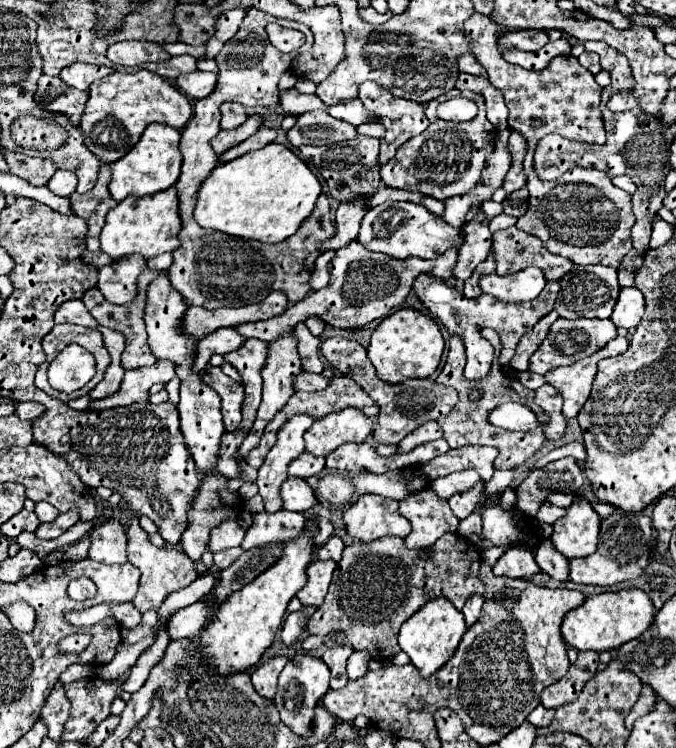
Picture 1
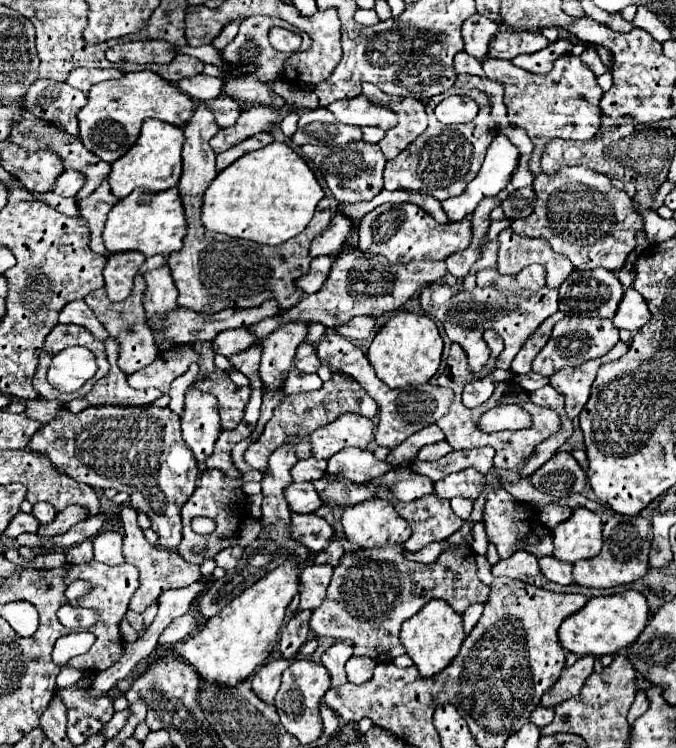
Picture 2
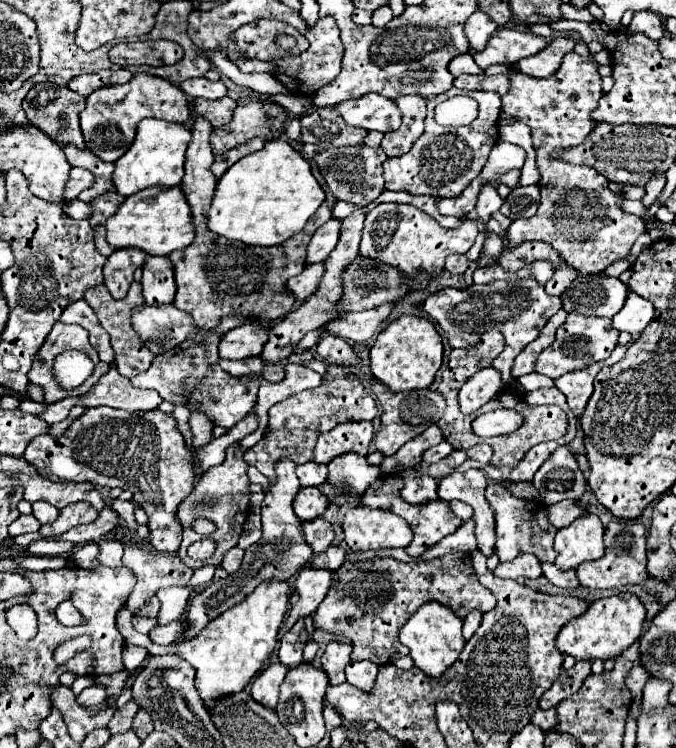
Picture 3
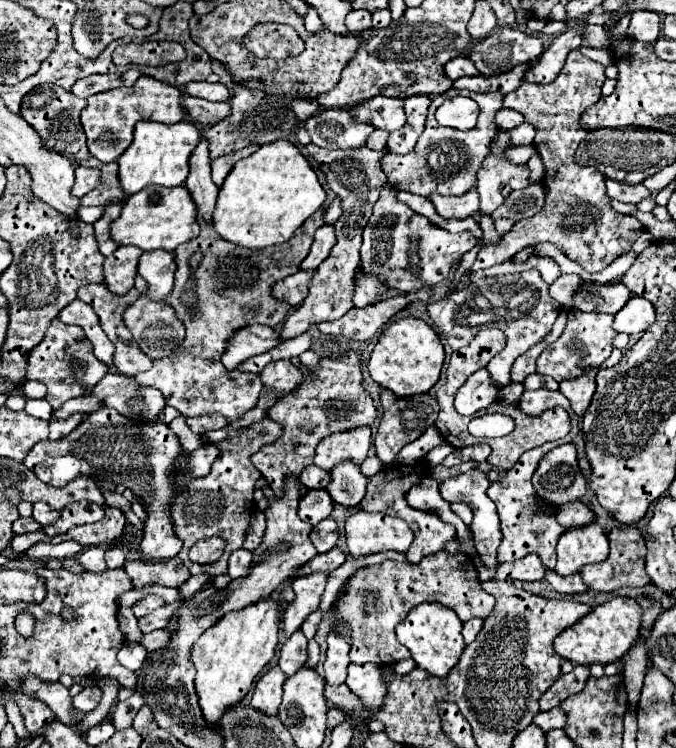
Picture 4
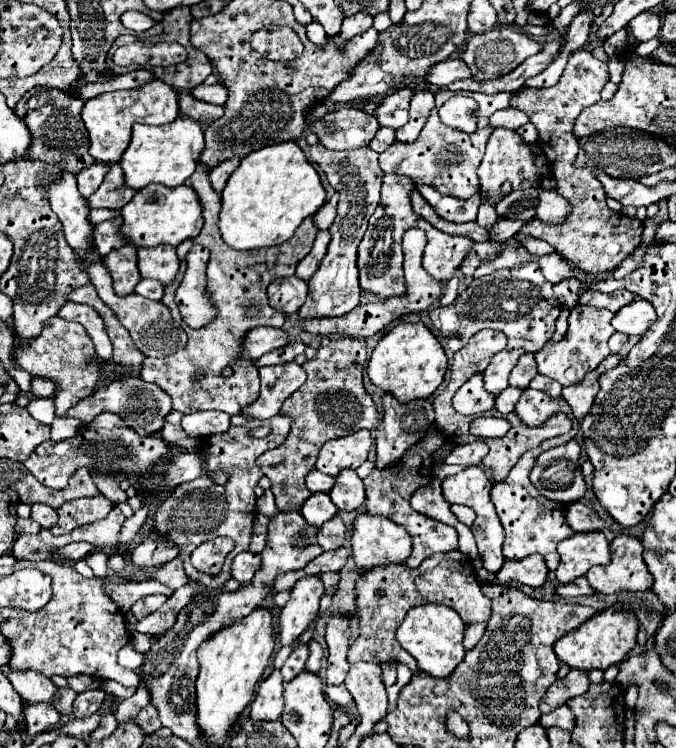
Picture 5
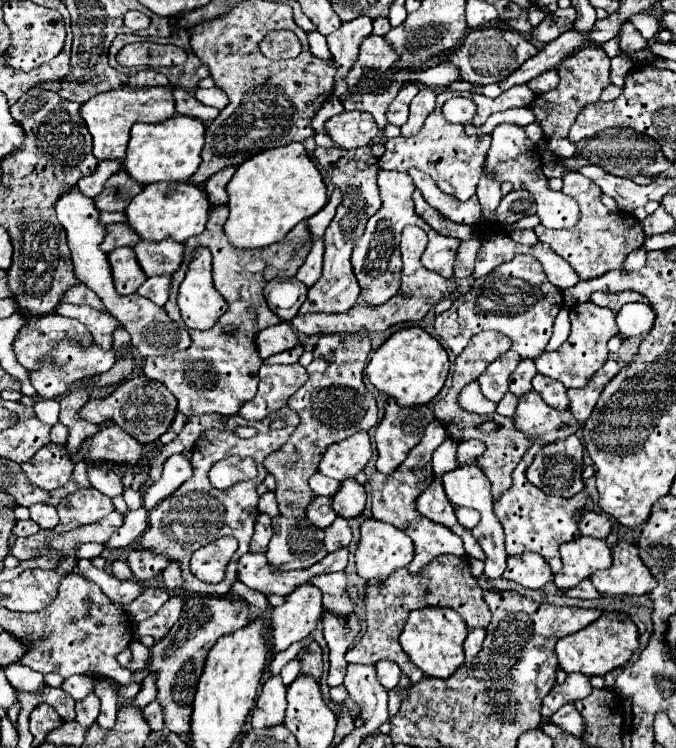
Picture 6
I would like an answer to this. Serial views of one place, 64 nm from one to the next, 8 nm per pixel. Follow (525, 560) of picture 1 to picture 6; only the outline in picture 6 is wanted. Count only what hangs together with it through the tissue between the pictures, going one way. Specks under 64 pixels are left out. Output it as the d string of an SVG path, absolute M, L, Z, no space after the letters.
M522 552L518 556L508 556L506 558L506 580L512 580L524 588L538 590L544 584L554 580L554 574L548 566L548 562L536 554L536 552Z

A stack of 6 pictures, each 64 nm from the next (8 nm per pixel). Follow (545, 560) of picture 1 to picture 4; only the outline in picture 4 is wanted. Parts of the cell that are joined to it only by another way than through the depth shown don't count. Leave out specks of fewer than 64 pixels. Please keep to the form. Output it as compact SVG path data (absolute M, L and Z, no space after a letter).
M546 570L546 580L554 586L556 592L560 594L582 594L588 590L588 586L582 582L582 576L556 576L554 570Z

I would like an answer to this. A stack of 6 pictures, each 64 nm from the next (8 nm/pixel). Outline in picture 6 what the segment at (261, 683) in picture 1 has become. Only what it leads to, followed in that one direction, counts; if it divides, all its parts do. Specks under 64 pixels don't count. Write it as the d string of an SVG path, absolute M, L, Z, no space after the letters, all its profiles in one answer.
M280 676L270 678L258 696L256 710L252 712L252 726L254 728L270 728L282 724L286 710L286 688L280 684Z

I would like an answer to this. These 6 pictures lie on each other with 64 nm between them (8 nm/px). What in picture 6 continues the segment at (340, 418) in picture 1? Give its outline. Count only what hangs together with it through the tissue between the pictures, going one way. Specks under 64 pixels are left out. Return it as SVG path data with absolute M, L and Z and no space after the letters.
M358 432L350 440L344 440L328 448L328 452L322 456L318 470L324 476L342 482L348 478L356 478L366 468L370 458L372 458L370 438L366 432Z

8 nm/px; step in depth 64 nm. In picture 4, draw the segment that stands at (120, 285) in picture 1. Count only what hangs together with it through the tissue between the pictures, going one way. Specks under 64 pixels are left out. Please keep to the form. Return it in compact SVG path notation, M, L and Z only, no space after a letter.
M118 246L116 252L106 256L104 260L104 276L106 276L106 288L116 294L124 296L132 286L136 278L136 266L142 252L140 248L132 246Z

